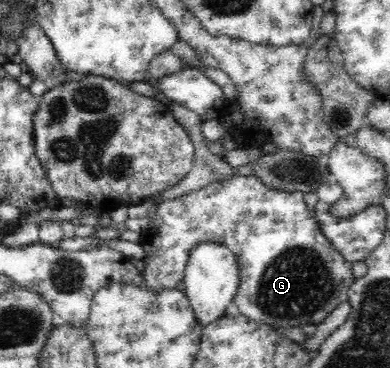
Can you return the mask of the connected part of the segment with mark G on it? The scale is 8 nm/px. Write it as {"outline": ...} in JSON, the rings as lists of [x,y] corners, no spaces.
{"outline":[[[236,173],[234,176],[226,176],[223,179],[220,180],[212,180],[211,183],[204,184],[203,187],[196,188],[193,191],[184,192],[183,195],[176,196],[175,199],[170,200],[163,200],[159,205],[157,205],[157,209],[154,209],[154,212],[150,214],[150,222],[147,226],[147,229],[143,229],[139,233],[139,239],[138,242],[140,244],[143,244],[143,249],[145,250],[146,256],[144,257],[144,266],[146,267],[143,271],[143,275],[145,276],[145,282],[149,284],[151,288],[159,287],[159,288],[175,288],[179,281],[183,281],[183,275],[186,273],[186,265],[190,261],[190,253],[192,250],[195,249],[195,247],[199,246],[199,243],[220,243],[221,245],[224,245],[227,247],[228,250],[231,250],[233,252],[233,255],[235,255],[236,260],[238,261],[238,266],[240,267],[240,283],[237,290],[236,298],[235,298],[235,304],[232,308],[237,308],[238,311],[241,311],[247,318],[257,320],[258,323],[265,323],[265,324],[271,324],[274,325],[274,327],[283,327],[284,329],[287,328],[297,328],[302,327],[306,324],[315,324],[316,326],[324,321],[326,317],[328,317],[334,308],[336,308],[339,304],[344,303],[345,301],[348,301],[348,287],[355,281],[355,275],[353,275],[352,272],[352,262],[347,261],[332,245],[331,242],[323,235],[323,232],[321,231],[321,228],[319,227],[319,224],[317,223],[317,220],[315,220],[315,216],[311,214],[311,211],[309,208],[307,208],[307,204],[305,204],[305,201],[303,200],[303,192],[299,191],[293,191],[293,193],[287,193],[286,191],[279,191],[278,189],[271,189],[270,187],[267,187],[258,177],[255,177],[254,175],[239,175]]]}

